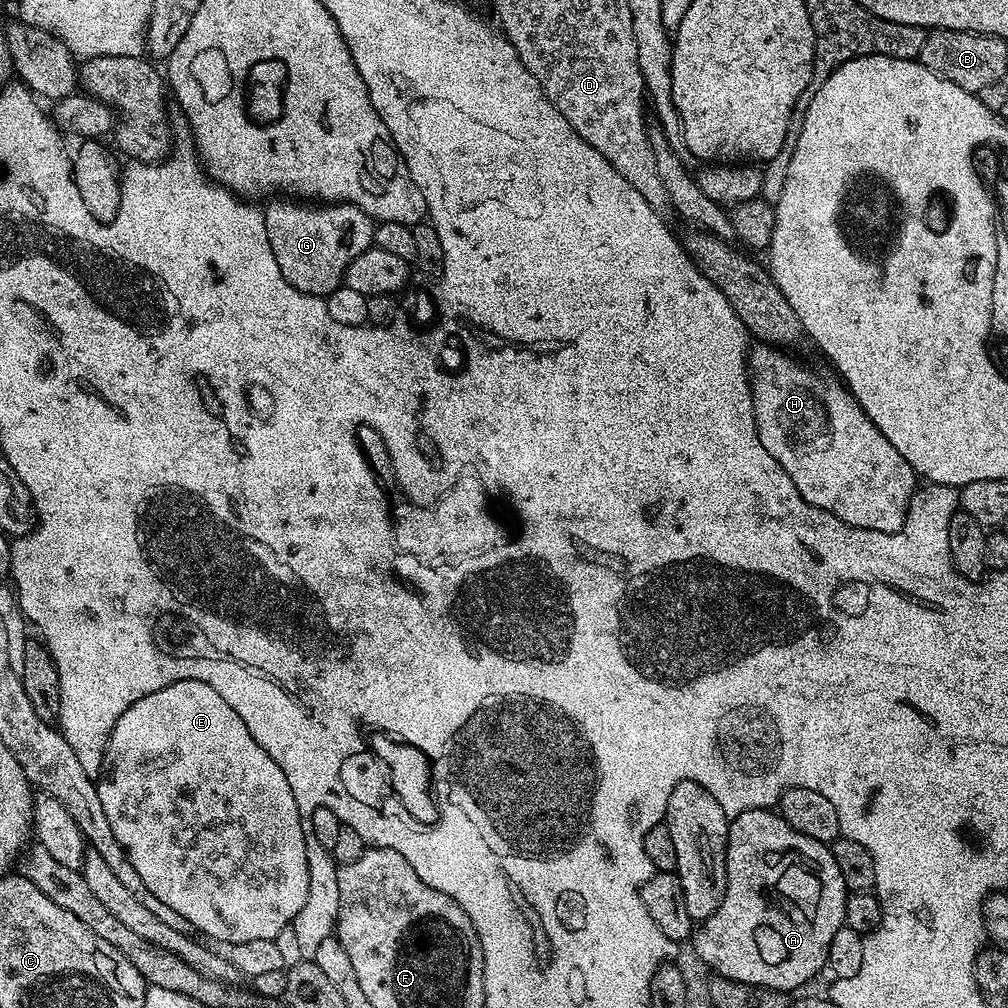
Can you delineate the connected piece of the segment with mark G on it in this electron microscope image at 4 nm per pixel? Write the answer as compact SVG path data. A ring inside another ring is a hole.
M272 198L263 205L266 238L274 250L280 277L294 290L321 298L344 284L344 275L354 258L373 247L376 224L353 204L301 202L296 198Z

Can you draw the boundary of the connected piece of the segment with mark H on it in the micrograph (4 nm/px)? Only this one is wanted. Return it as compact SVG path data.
M771 346L753 347L748 354L748 381L752 387L752 413L756 419L758 438L762 442L762 446L766 446L770 458L774 458L774 462L778 462L778 466L782 466L782 470L786 470L786 474L790 474L790 482L794 482L794 486L798 486L798 494L802 494L802 498L806 498L806 502L834 514L839 520L855 528L878 530L879 532L902 530L908 517L908 503L912 501L912 494L918 487L917 474L910 466L910 462L906 462L906 458L902 458L902 454L898 454L898 450L894 450L894 446L890 446L890 442L886 442L882 430L878 430L878 426L874 426L874 422L870 422L870 418L864 413L862 406L854 399L852 393L844 387L839 379L829 376L815 376L806 365L799 364L787 351Z

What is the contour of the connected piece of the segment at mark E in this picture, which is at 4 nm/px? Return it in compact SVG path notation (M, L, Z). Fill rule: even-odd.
M183 680L174 682L170 686L162 686L162 690L154 690L154 694L146 694L146 698L138 698L130 710L114 722L114 730L108 739L108 747L104 750L104 762L106 767L99 777L96 789L98 799L102 801L102 811L106 813L106 819L114 829L114 838L126 850L130 858L130 866L138 870L142 882L146 882L150 894L163 902L165 906L171 906L176 913L182 914L186 922L201 937L209 941L221 940L224 946L231 946L238 942L250 942L257 938L270 938L276 940L280 935L289 931L295 915L302 910L306 903L306 896L310 890L310 874L307 873L306 841L303 838L303 822L299 816L298 802L294 798L294 790L290 790L290 782L286 782L286 774L282 774L282 766L254 742L254 734L246 730L246 722L230 710L230 706L206 682L197 680Z

